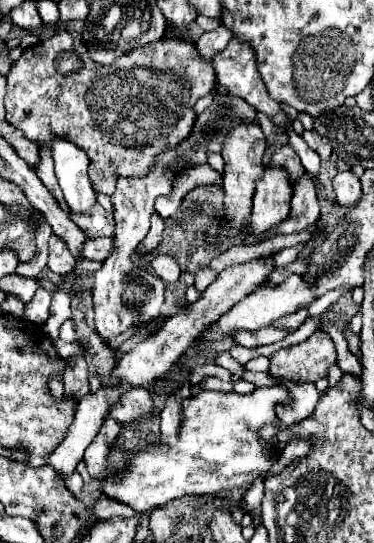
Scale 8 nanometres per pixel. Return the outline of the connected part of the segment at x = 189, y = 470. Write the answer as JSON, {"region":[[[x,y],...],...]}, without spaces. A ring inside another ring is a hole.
{"region":[[[261,386],[251,394],[201,390],[189,402],[183,402],[183,422],[179,442],[175,446],[157,444],[141,450],[129,470],[103,484],[109,498],[129,504],[137,512],[149,512],[185,494],[225,494],[245,490],[259,476],[279,474],[297,458],[307,456],[313,442],[311,436],[291,436],[283,448],[277,442],[263,440],[257,430],[265,424],[279,424],[277,406],[287,406],[291,394],[283,386]]]}

